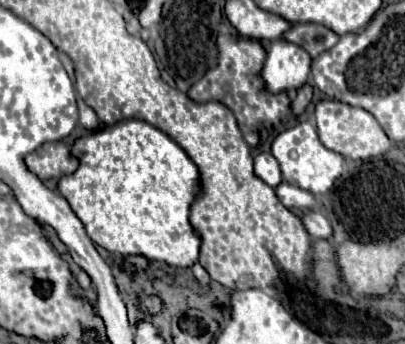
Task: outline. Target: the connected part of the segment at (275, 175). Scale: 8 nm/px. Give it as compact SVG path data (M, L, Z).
M261 152L253 158L253 172L271 188L275 188L281 182L281 170L277 166L277 160L269 152Z

